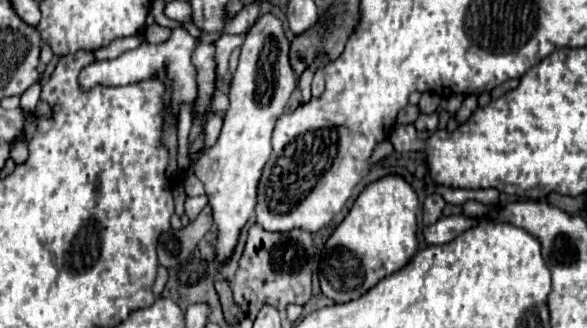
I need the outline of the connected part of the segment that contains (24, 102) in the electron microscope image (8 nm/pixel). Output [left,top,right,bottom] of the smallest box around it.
[20,83,40,113]

